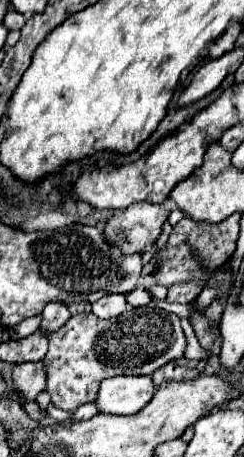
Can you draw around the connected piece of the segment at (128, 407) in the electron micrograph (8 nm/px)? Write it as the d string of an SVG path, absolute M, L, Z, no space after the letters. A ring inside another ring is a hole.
M150 375L110 377L104 379L98 391L96 405L100 413L132 415L138 413L154 395L154 383Z

